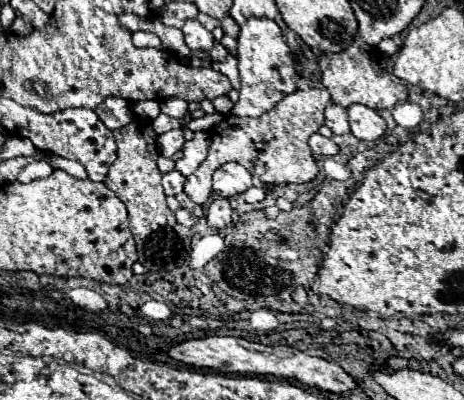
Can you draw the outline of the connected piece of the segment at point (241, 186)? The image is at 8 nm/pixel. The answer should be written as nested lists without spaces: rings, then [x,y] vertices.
[[[226,162],[214,172],[214,192],[218,192],[224,198],[242,194],[252,186],[252,174],[238,162]]]

